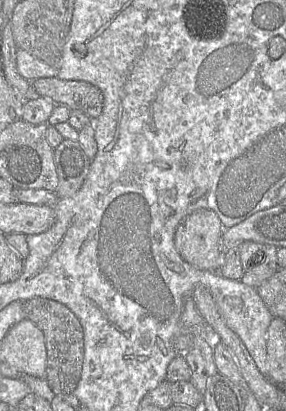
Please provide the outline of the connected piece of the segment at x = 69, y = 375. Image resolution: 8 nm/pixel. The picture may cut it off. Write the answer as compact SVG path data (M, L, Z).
M41 297L23 302L25 319L33 322L44 334L47 349L46 380L55 395L74 392L82 373L84 332L78 318L64 304Z

